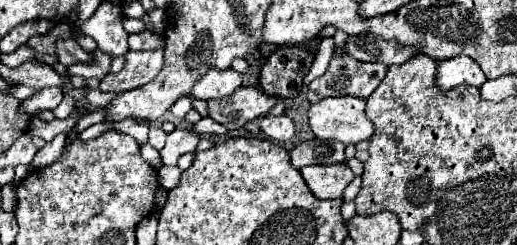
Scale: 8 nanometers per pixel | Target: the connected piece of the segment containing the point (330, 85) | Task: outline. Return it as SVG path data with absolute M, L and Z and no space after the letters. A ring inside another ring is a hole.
M340 30L334 34L334 52L332 52L332 58L330 58L330 64L326 68L326 72L312 80L310 86L308 86L308 100L310 102L320 102L322 98L328 98L328 96L358 96L358 98L368 98L374 88L382 82L384 74L386 74L386 66L380 66L380 64L366 64L366 62L358 62L354 58L350 58L348 54L340 54L344 52L342 46L346 44L348 35Z

